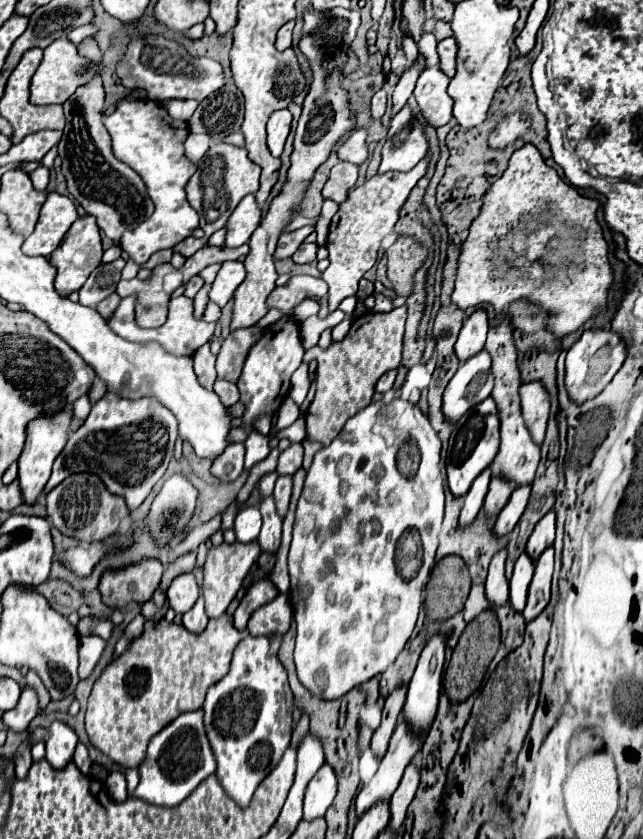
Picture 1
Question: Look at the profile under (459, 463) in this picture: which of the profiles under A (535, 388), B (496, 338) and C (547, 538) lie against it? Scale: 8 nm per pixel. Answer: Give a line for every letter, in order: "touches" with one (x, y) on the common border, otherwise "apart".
A: apart
B: touches (498, 429)
C: apart

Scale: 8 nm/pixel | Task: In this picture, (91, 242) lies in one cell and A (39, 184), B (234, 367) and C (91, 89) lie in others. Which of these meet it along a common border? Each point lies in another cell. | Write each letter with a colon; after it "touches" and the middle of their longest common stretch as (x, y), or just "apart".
A: apart
B: apart
C: touches (96, 221)

